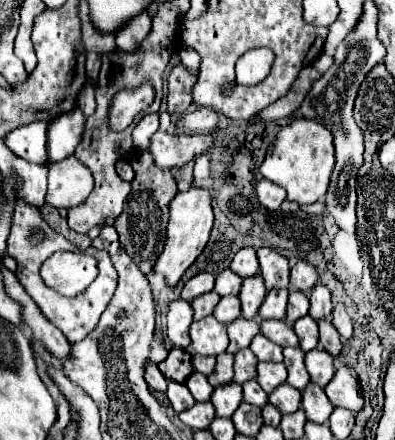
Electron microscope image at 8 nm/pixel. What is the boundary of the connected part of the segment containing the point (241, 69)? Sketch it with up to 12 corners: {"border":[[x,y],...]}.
{"border":[[251,49],[237,61],[237,81],[263,81],[273,51]]}

